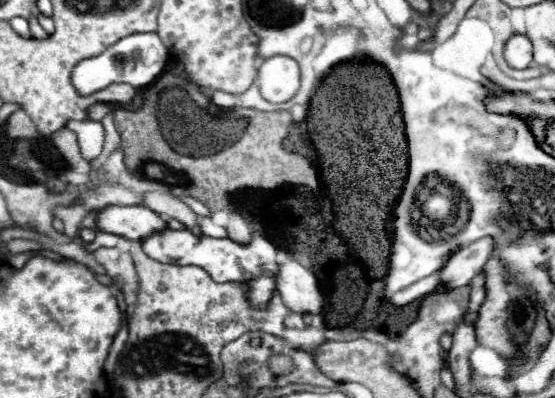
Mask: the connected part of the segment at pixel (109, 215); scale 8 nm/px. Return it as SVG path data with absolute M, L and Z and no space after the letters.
M108 206L98 214L98 228L140 242L140 238L148 238L156 230L166 230L168 224L146 206Z

